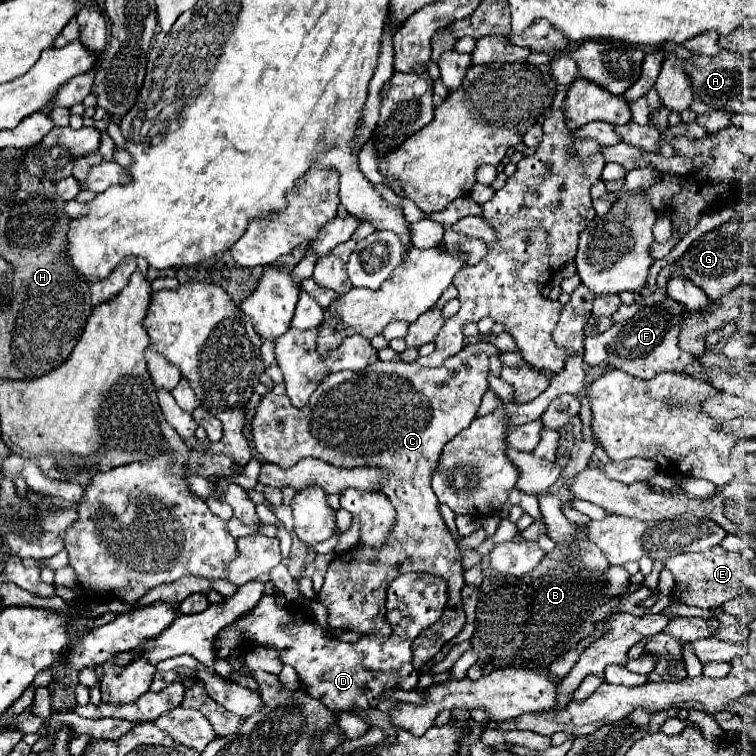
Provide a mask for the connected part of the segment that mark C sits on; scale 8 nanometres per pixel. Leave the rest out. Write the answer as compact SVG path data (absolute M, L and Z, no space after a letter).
M482 341L476 345L466 345L460 353L450 357L438 369L424 369L416 363L376 361L374 365L370 365L360 373L356 371L332 373L318 385L308 405L302 409L292 407L286 395L276 395L276 393L264 395L252 421L252 441L256 445L256 451L262 455L264 461L276 463L282 469L290 469L302 457L316 457L336 467L376 465L392 473L390 481L382 487L382 493L390 499L390 503L396 509L396 525L390 529L386 543L382 547L370 547L358 543L356 547L340 553L324 573L324 585L318 591L318 601L324 603L324 607L328 609L328 625L332 629L348 629L356 633L372 633L372 629L378 629L380 633L388 633L388 625L384 625L384 597L388 585L398 575L408 571L426 571L446 579L448 603L446 609L442 611L442 617L432 627L424 629L412 645L412 657L414 657L412 665L416 671L422 671L422 667L452 637L456 637L466 623L466 615L462 611L462 597L460 597L460 591L464 587L464 577L462 577L464 569L460 563L456 541L440 517L438 499L432 493L430 479L432 473L436 471L440 451L444 449L446 441L456 437L476 417L482 395L488 389L488 373L490 373L488 361L492 355L498 353L500 353L498 347L494 347L488 341Z

